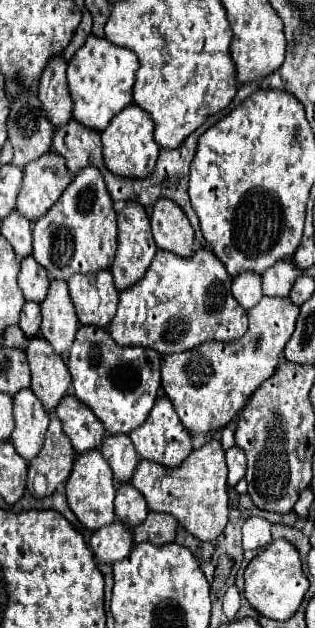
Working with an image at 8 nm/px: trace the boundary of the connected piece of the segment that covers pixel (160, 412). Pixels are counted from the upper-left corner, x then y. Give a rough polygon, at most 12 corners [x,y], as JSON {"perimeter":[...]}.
{"perimeter":[[158,398],[130,434],[144,460],[180,466],[192,452],[190,432],[172,402]]}

